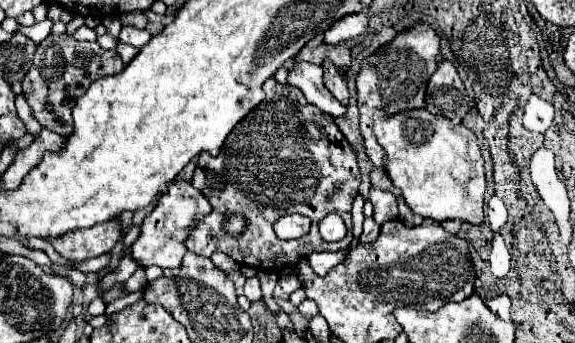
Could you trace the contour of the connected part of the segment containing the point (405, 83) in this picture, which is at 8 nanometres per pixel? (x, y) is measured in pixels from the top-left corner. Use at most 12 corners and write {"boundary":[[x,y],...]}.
{"boundary":[[424,22],[398,32],[356,76],[360,132],[374,166],[384,150],[376,108],[424,108],[440,36]]}

